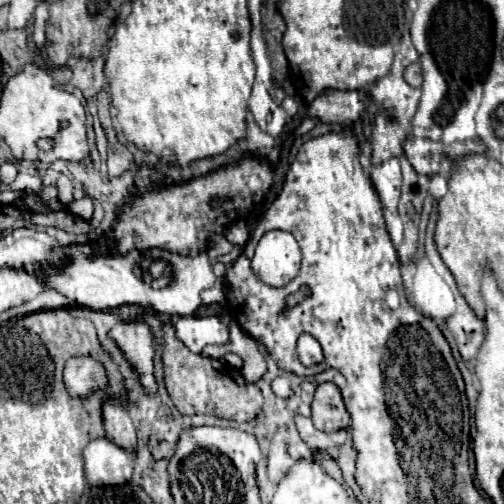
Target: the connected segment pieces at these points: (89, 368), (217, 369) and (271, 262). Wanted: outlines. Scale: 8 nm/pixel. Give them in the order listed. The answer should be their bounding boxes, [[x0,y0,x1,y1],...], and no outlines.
[[64,356,108,396],[164,324,262,422],[252,232,300,286]]

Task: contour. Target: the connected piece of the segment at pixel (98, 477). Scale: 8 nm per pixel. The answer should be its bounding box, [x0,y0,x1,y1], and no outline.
[84,438,136,486]

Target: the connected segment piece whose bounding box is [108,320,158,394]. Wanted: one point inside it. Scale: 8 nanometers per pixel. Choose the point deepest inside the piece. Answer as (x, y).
(135, 339)

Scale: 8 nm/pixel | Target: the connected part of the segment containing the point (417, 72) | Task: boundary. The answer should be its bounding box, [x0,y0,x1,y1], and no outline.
[404,62,422,88]

